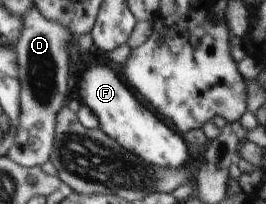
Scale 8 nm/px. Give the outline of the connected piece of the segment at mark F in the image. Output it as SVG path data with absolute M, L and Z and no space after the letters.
M92 62L90 67L78 73L77 89L80 100L86 104L99 121L99 128L122 147L134 152L138 159L155 166L177 168L188 163L188 147L182 134L168 128L149 108L134 96L117 68Z

